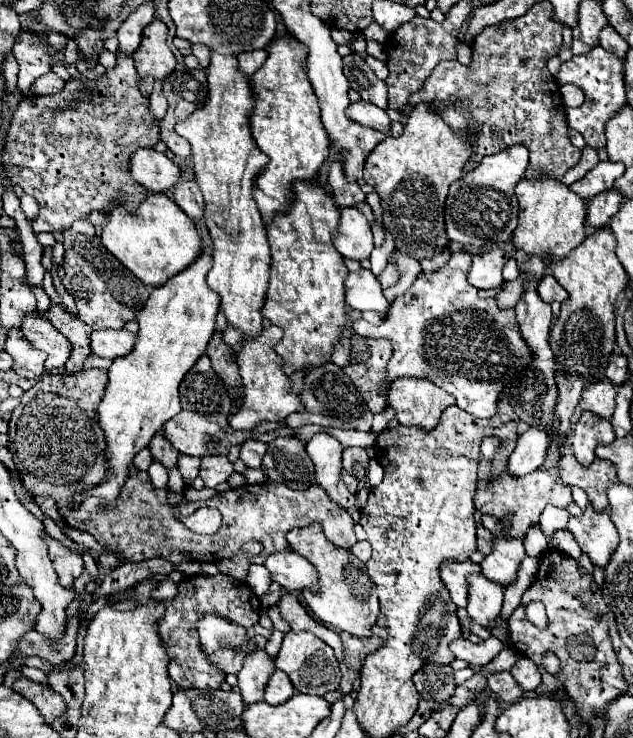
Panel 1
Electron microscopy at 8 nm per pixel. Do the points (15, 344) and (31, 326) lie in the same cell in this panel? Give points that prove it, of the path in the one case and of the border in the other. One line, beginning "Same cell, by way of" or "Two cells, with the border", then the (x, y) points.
Two cells, with the border (21, 328), (23, 336), (36, 349), (39, 349), (40, 351), (43, 351), (45, 354), (47, 354), (47, 359), (44, 363), (46, 371)

